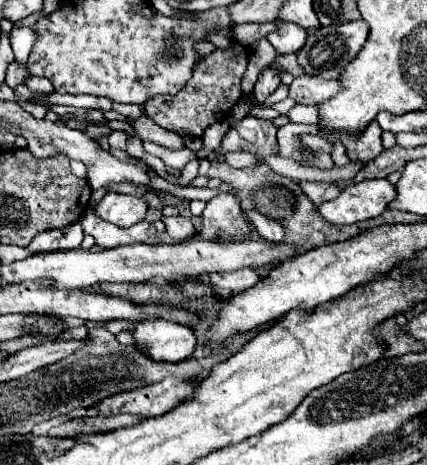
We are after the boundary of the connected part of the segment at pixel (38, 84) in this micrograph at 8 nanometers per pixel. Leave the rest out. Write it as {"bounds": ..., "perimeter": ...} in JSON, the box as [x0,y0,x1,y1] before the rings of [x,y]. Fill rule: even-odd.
{"bounds":[23,76,53,94],"perimeter":[[[27,76],[23,84],[35,94],[49,94],[49,92],[53,92],[53,86],[45,78],[39,78],[39,76]]]}

